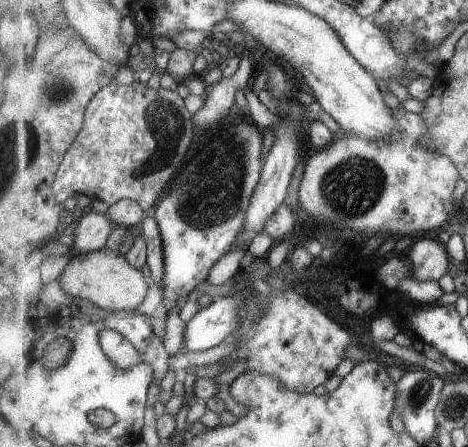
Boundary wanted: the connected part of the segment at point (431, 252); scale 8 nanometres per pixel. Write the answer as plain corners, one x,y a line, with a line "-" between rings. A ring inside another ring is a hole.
422,238
417,243
413,244
413,247
409,250
408,260
411,262
415,276
414,280
440,280
446,273
452,273
451,260
446,252
446,247
438,239
432,240
428,238

